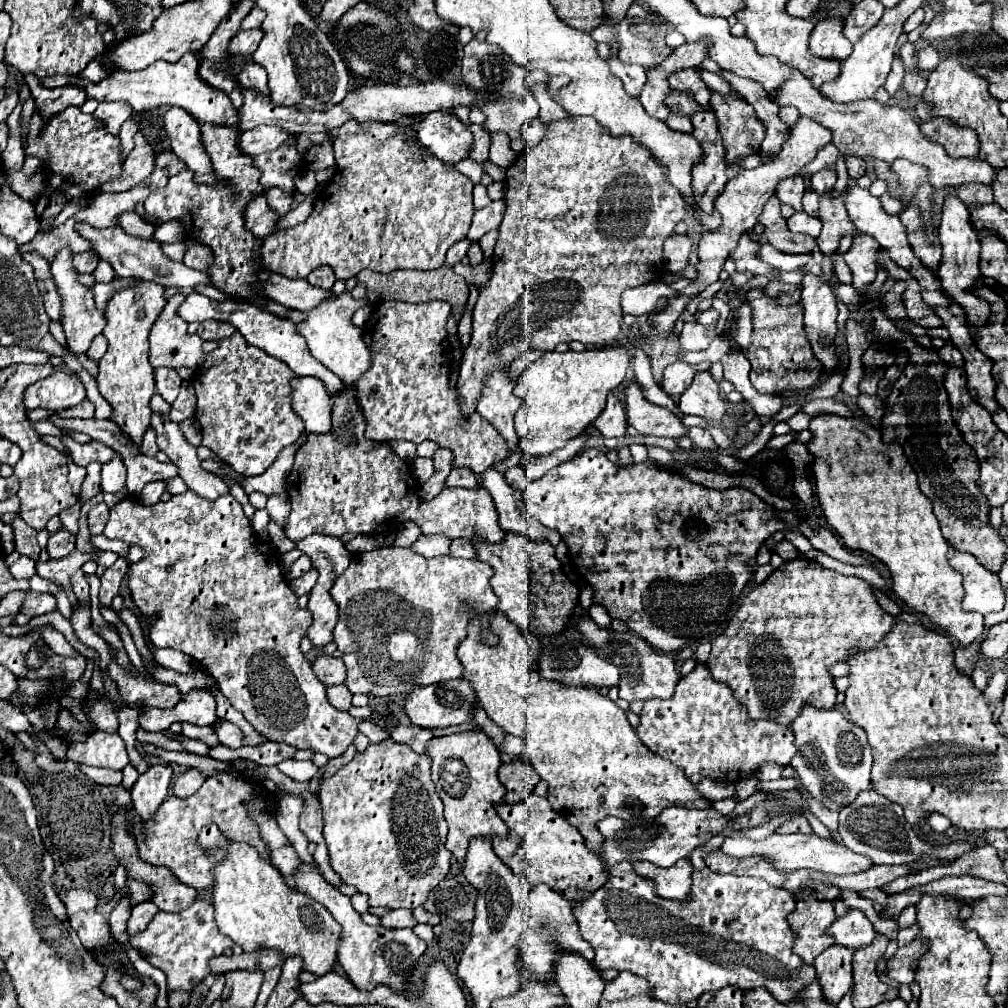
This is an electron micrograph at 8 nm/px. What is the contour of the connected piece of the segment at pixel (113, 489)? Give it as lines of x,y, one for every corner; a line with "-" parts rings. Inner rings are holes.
116,455
110,463
102,465
102,491
104,493
120,493
126,485
126,467

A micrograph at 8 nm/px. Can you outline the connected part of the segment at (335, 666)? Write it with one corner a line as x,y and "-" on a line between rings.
322,655
322,657
314,659
314,661
312,661
312,669
314,669
316,677
318,677
324,685
338,685
338,683
342,683
344,677
346,677
346,669
344,669
342,659
328,657
328,655

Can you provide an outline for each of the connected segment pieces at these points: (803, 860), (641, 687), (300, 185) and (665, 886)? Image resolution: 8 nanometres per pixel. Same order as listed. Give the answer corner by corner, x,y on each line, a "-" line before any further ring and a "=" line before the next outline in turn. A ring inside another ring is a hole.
772,833
764,841
752,841
752,839
746,839
746,837
728,837
722,843
720,849
726,855
732,855
732,857
750,857
750,855
768,857
768,861
772,861
778,869
784,869
784,871
814,869
814,871
820,871
820,873
826,873
826,875
846,875
846,873
866,871
866,869
870,869
874,865
872,859
868,859
866,855
852,853
842,843
818,837
816,833
810,833
810,835
802,835
802,833
796,833
796,835
=
588,615
580,617
576,623
582,637
602,653
608,653
610,661
620,667
620,699
626,699
628,703
634,699
648,701
648,699
670,699
674,695
676,683
678,683
678,669
672,657
660,655
660,651
652,649
644,639
636,637
636,633
616,633
612,629
600,629
=
306,171
306,173
298,175
298,177
294,179
294,185
296,185
296,191
300,191
300,193
304,193
304,195
314,193
316,187
318,187
318,183
316,183
316,179
314,179
314,171
=
634,861
632,863
634,873
654,881
656,885
656,895
664,899
678,899
678,901
688,901
688,889
692,885
692,863
684,861
684,871
664,871
662,867
656,867
650,861

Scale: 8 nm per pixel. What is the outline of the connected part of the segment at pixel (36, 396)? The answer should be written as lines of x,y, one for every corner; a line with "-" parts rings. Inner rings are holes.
54,371
50,377
32,383
24,393
26,409
70,409
86,397
86,389
78,375

